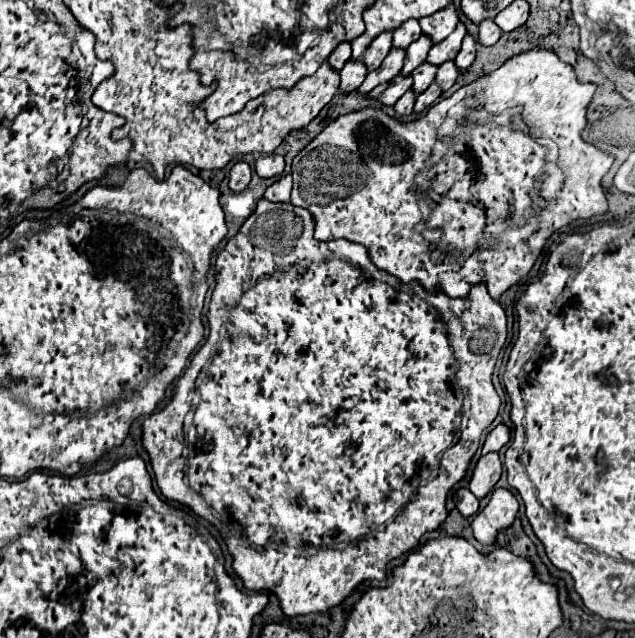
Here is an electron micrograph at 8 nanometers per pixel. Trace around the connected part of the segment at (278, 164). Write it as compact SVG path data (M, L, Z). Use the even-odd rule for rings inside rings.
M261 155L257 161L255 161L255 173L263 179L269 179L269 177L275 177L275 175L281 175L285 169L285 159L281 155Z

